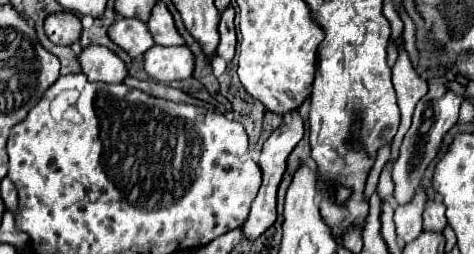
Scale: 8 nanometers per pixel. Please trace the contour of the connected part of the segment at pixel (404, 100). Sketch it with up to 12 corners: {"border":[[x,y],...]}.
{"border":[[404,36],[396,40],[398,60],[392,82],[398,94],[400,128],[394,136],[392,156],[410,128],[416,102],[428,92],[408,58]]}

